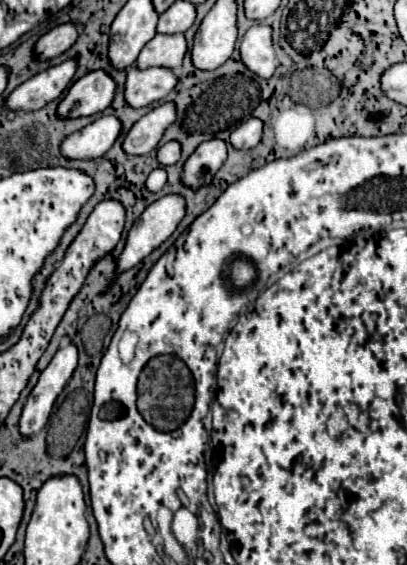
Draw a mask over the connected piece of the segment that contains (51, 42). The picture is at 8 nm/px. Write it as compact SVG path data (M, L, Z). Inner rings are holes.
M64 23L64 25L58 25L52 31L48 31L36 43L38 59L52 59L52 57L58 57L64 51L68 51L72 47L72 43L76 43L76 39L78 39L78 29L80 27L76 27L76 23Z

